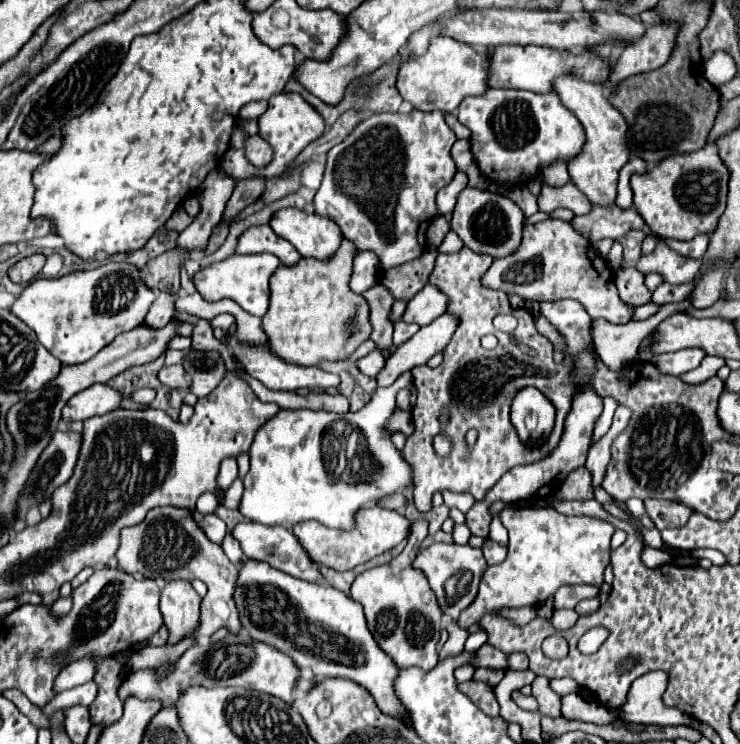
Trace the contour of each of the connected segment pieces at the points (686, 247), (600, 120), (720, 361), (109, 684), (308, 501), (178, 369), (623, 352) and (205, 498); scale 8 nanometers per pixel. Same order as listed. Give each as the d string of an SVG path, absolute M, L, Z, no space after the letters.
M700 234L692 240L686 240L686 242L676 242L676 240L666 240L668 246L672 246L676 252L684 252L686 258L702 258L708 250L708 240L710 236L708 234Z
M562 74L554 80L552 86L564 102L564 106L572 110L574 116L580 120L586 132L586 142L582 150L572 160L568 160L568 174L572 182L588 196L592 204L614 204L618 170L628 162L628 146L624 144L628 126L624 124L624 116L620 116L620 112L610 104L608 90L598 82L586 82L578 76Z
M706 356L696 370L692 370L692 372L688 372L688 374L682 374L682 376L678 376L678 378L680 378L682 382L686 382L686 384L702 384L702 382L706 382L708 378L716 376L716 372L718 372L722 366L724 366L724 358Z
M94 658L98 672L94 682L98 684L98 696L90 706L92 724L114 724L122 716L122 702L118 698L118 688L124 680L124 666L114 658Z
M402 374L392 386L378 388L372 400L358 412L326 412L326 410L280 410L268 424L264 424L250 448L250 470L244 476L244 494L240 500L240 514L252 522L294 526L304 520L316 520L330 528L352 528L354 514L360 506L376 504L382 496L398 492L412 484L412 468L404 460L402 452L384 436L384 420L396 408L398 390L412 382L412 374Z
M176 364L176 366L164 366L158 374L160 382L174 388L174 390L188 390L190 384L186 386L186 372L184 372L184 366L182 364Z
M678 302L678 304L670 304L670 306L662 306L660 314L654 314L648 320L642 322L628 322L624 326L614 326L608 320L604 320L604 326L590 326L592 330L592 338L594 338L594 346L596 352L600 354L600 358L612 368L612 370L620 370L624 364L632 362L634 356L638 356L638 348L640 342L668 316L676 314L678 308L682 306L690 306L690 302Z
M212 492L210 494L202 494L198 498L198 502L196 502L196 508L198 508L200 514L212 514L216 506L218 506L218 498L212 496Z

